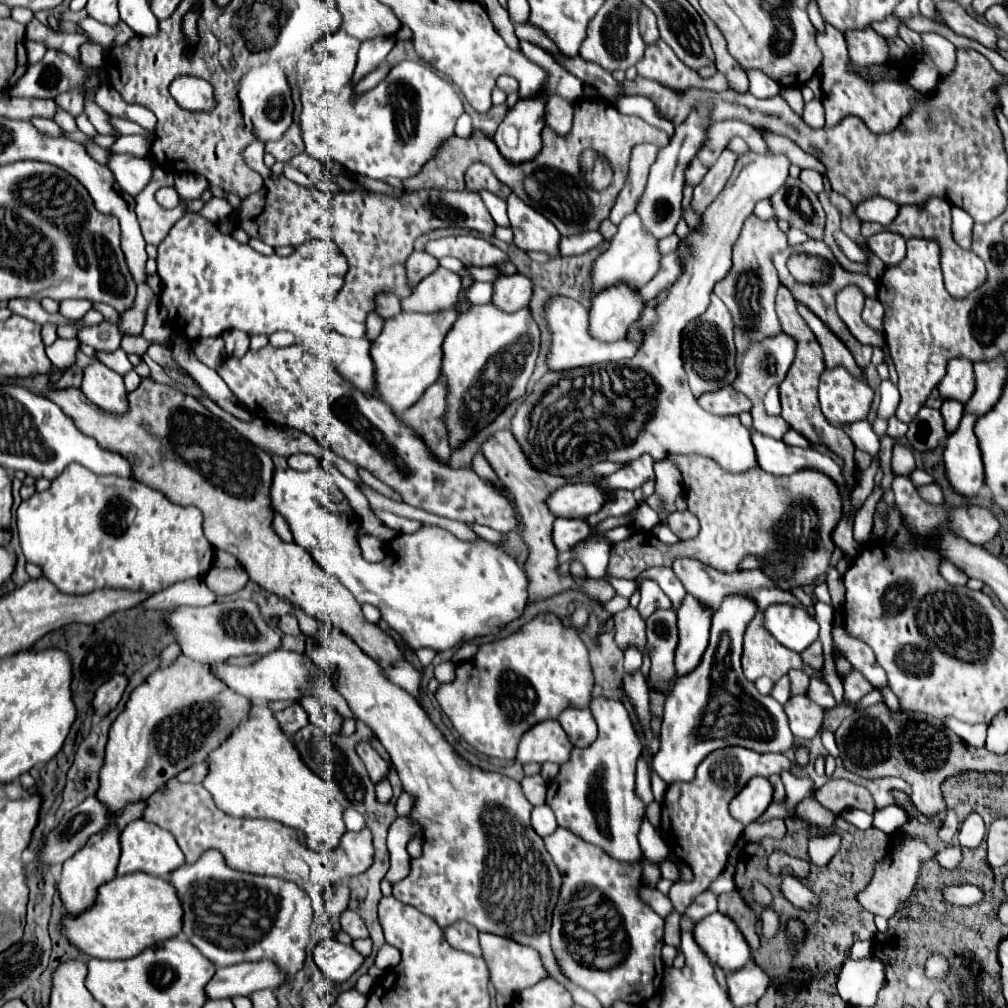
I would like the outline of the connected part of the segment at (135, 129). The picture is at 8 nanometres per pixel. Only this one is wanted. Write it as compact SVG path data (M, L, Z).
M110 118L110 122L112 122L112 126L114 126L120 134L140 134L140 136L142 136L142 132L144 132L144 128L142 128L142 126L132 124L132 122L128 122L128 120Z

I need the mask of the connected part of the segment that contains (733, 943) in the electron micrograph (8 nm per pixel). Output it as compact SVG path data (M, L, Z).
M714 912L698 922L694 928L694 938L698 946L706 950L712 964L718 964L726 972L740 970L752 960L752 950L746 938L734 920L720 912Z

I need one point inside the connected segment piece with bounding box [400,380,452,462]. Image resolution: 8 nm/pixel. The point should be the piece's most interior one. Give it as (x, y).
(426, 416)

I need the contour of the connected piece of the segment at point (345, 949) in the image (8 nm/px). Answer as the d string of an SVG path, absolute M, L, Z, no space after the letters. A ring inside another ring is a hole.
M330 938L314 948L314 962L330 982L342 984L362 966L364 958L352 946Z

